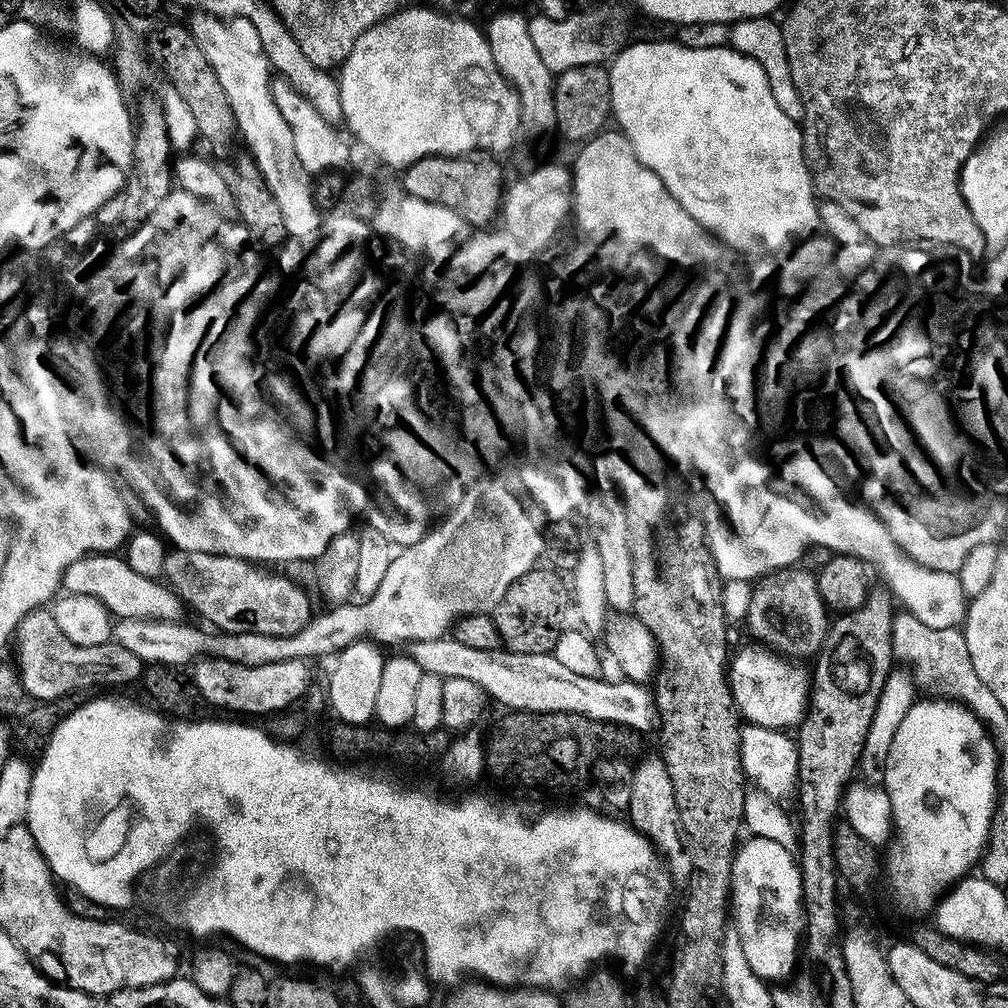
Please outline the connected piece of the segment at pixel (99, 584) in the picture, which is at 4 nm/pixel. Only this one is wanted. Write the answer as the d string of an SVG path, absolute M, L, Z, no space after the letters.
M89 554L70 562L64 568L62 588L73 596L98 598L113 617L122 620L161 620L175 624L185 619L186 605L179 594L159 579L130 570L127 559L120 554Z

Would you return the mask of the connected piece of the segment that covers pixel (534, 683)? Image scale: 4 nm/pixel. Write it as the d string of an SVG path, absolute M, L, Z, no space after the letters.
M455 638L442 640L418 640L411 645L410 655L424 674L439 676L444 680L466 678L474 682L489 697L503 707L518 712L566 712L580 713L591 720L607 719L611 724L626 727L640 734L653 730L660 720L660 710L647 685L620 678L610 688L610 714L606 713L606 684L601 677L574 674L558 662L552 652L546 654L522 654L509 652L503 647L494 650L474 650L474 646L462 646Z

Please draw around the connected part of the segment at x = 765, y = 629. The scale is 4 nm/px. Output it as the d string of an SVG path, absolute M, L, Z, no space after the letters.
M801 566L780 568L777 572L769 572L755 581L752 597L750 598L750 614L746 627L752 631L751 639L759 642L773 651L788 658L815 657L824 646L824 637L828 635L830 627L830 610L822 602L822 594L818 590L815 575Z

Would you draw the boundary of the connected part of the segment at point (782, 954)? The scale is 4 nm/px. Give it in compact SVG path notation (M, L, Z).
M752 836L745 844L743 841L732 858L730 904L746 962L754 974L765 982L784 982L795 970L796 959L802 956L802 937L806 932L804 891L797 857L770 838Z

